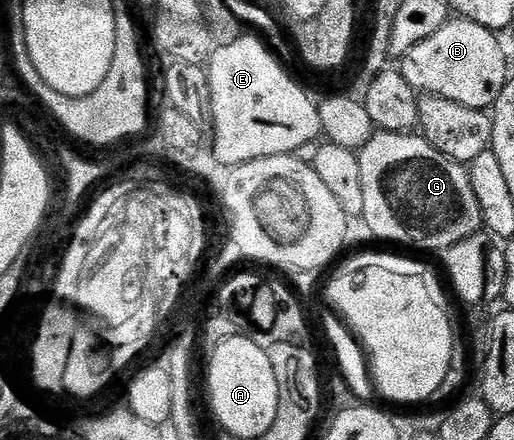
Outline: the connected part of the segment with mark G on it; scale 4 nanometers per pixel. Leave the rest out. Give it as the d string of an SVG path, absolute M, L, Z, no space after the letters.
M382 130L373 133L372 139L358 153L358 168L362 171L362 222L368 225L374 237L384 242L397 242L400 246L413 246L416 250L443 252L458 244L458 240L481 233L484 218L480 215L480 205L476 203L474 184L468 175L469 167L438 152L419 133L399 134Z

